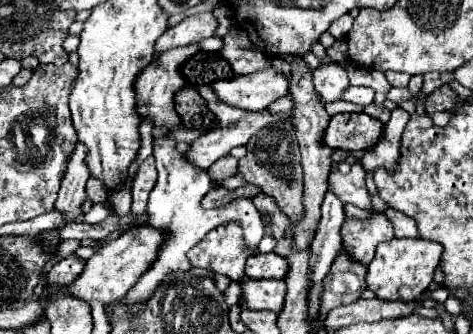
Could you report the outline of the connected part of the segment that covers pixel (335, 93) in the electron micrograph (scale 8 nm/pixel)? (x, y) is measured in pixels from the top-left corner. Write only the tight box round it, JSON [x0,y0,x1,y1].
[314,64,348,102]

